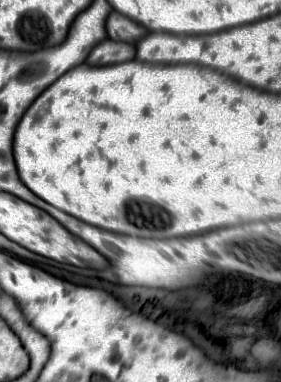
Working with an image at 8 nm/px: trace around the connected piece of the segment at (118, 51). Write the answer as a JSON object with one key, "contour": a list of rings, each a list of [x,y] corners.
{"contour":[[[106,39],[94,47],[94,51],[88,55],[86,63],[88,65],[114,65],[114,63],[130,61],[130,59],[134,59],[134,55],[136,55],[136,47],[132,43]]]}

